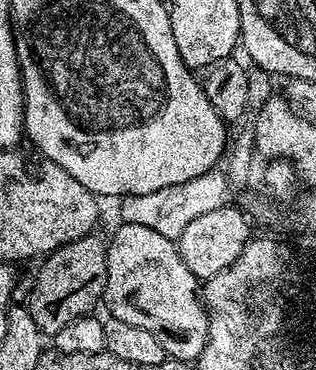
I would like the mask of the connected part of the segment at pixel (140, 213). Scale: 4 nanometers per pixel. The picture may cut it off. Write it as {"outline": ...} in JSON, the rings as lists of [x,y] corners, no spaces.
{"outline":[[[214,169],[195,177],[191,181],[183,181],[179,185],[167,185],[167,189],[155,189],[155,193],[124,196],[120,200],[122,215],[120,218],[131,225],[143,225],[147,229],[155,229],[155,233],[163,233],[163,237],[175,241],[183,233],[183,229],[187,229],[187,225],[191,225],[191,221],[195,221],[195,217],[203,217],[203,213],[211,213],[213,209],[226,206],[230,202],[229,191],[231,192],[231,184],[226,172],[221,169]]]}

